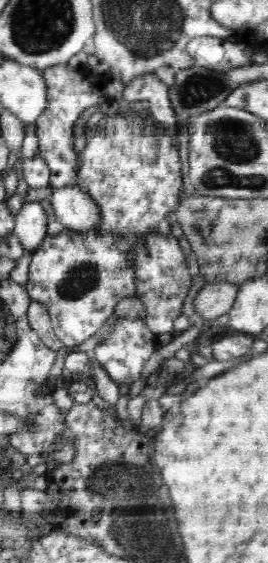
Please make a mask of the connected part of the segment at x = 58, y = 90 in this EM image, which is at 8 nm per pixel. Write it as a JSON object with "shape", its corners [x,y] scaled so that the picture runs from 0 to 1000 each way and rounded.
{"shape":[[[250,114],[198,115],[190,123],[160,124],[153,130],[175,151],[175,190],[131,217],[131,240],[146,245],[146,270],[134,275],[157,279],[183,295],[183,302],[190,304],[187,330],[198,336],[220,336],[272,329],[280,314],[295,307],[291,275],[272,268],[272,243],[295,231],[284,220],[291,210],[321,194],[384,185],[407,176],[384,162],[384,156],[366,147],[340,144],[343,137],[295,130],[295,124],[284,126]]]}

